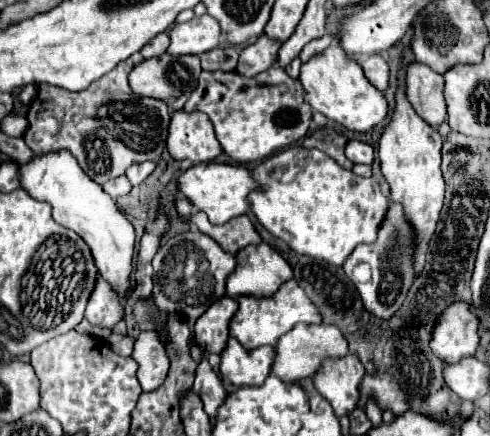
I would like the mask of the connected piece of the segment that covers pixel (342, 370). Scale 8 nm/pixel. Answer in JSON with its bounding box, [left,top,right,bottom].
[314,354,364,418]

